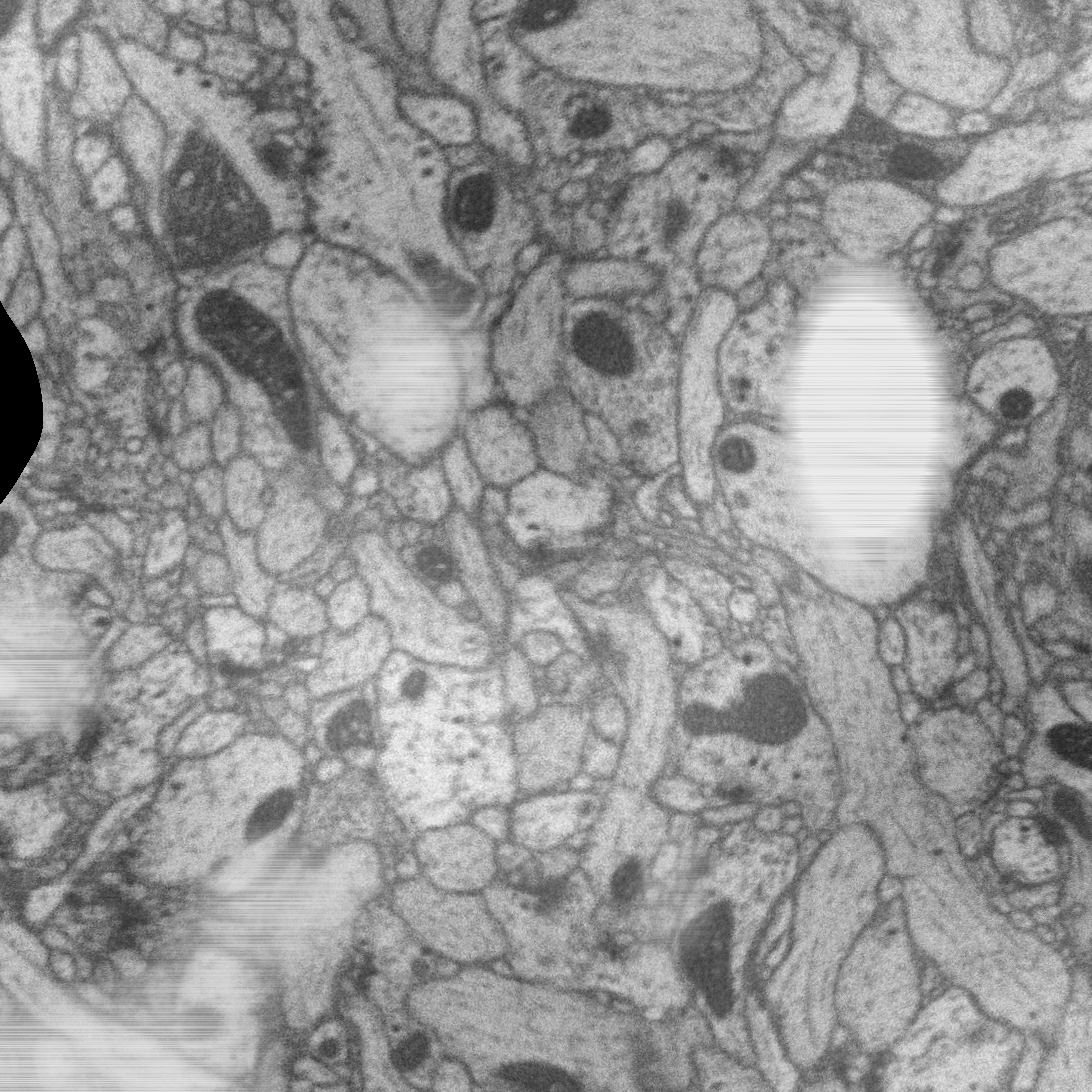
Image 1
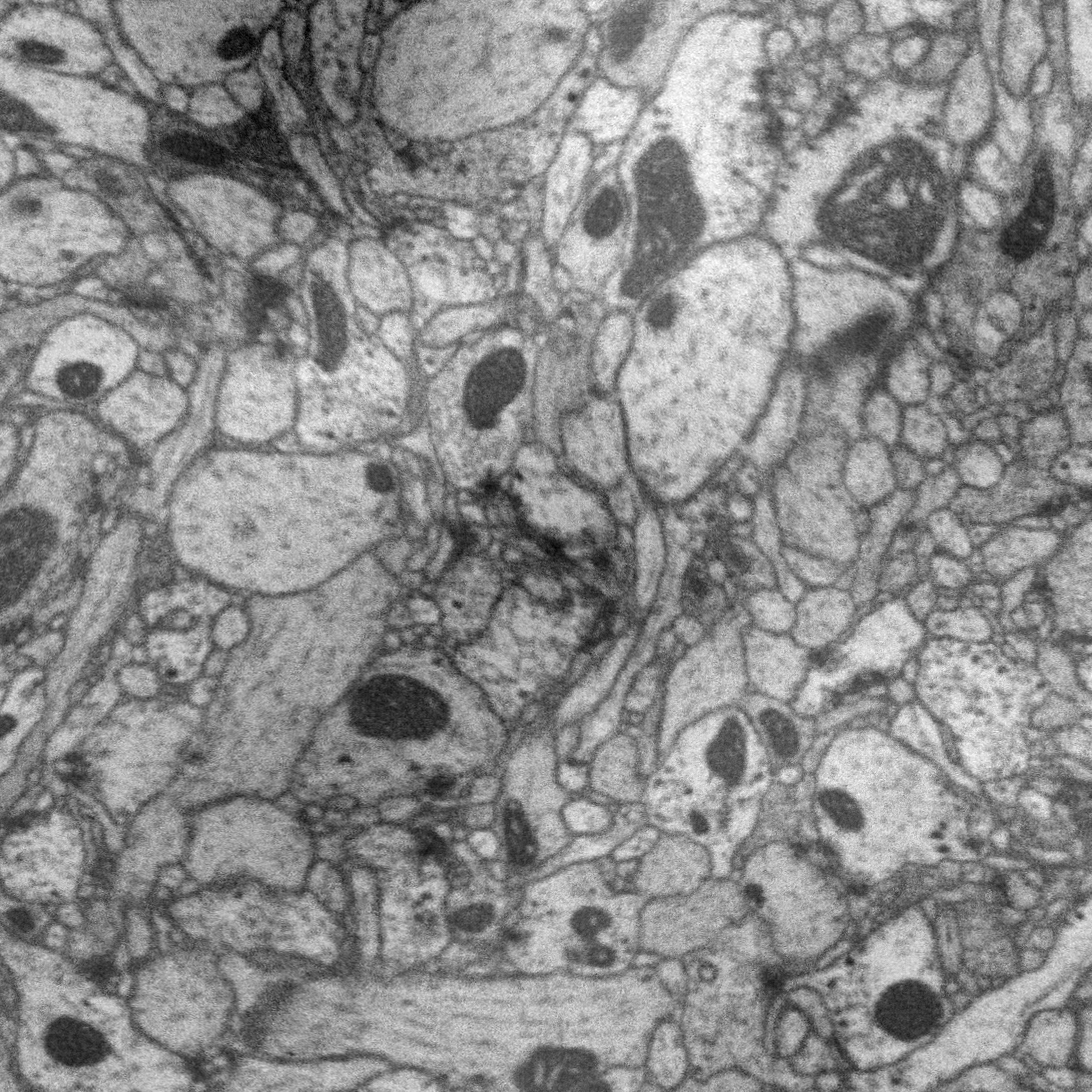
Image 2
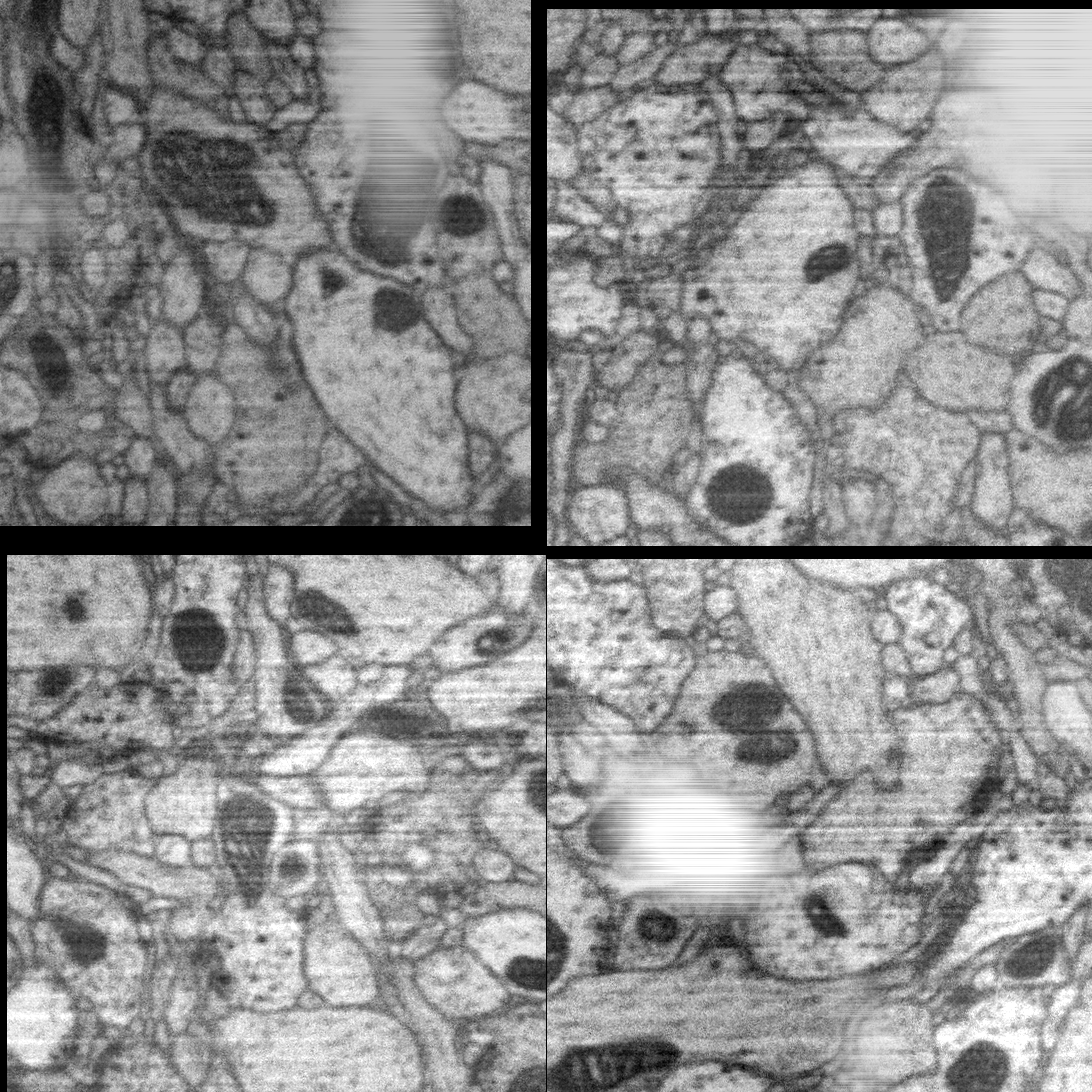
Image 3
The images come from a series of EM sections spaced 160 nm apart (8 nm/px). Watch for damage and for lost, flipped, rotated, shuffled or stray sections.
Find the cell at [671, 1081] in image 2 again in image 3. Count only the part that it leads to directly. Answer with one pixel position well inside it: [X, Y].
[993, 498]

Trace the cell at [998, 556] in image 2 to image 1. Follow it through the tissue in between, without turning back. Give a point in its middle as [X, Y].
[69, 544]

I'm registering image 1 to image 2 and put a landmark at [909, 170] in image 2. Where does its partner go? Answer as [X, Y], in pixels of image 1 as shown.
[197, 173]

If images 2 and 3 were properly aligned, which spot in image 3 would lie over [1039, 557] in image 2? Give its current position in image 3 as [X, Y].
[36, 517]

